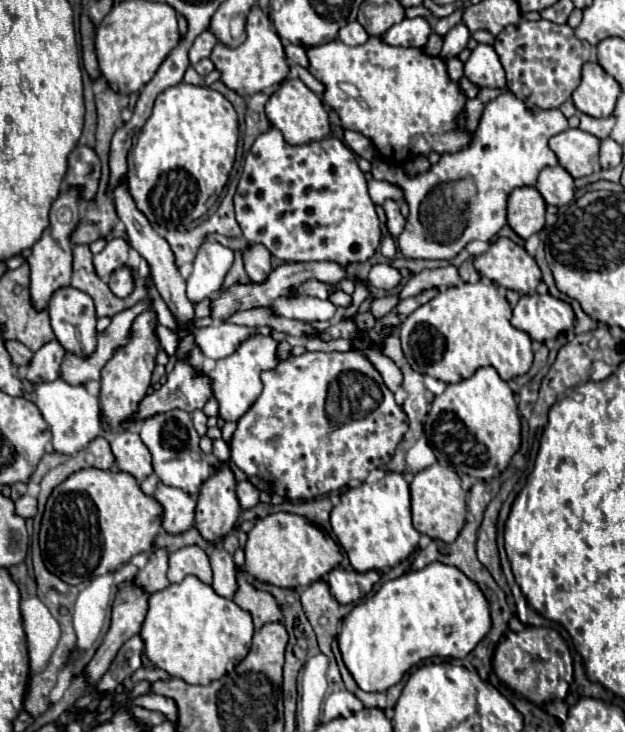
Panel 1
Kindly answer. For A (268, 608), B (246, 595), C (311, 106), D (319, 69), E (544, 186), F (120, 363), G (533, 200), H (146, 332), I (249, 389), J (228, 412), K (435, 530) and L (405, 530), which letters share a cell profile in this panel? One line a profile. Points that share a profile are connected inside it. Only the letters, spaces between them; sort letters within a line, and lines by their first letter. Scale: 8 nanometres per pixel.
A B
C
D
E
F H
G
I J
K
L

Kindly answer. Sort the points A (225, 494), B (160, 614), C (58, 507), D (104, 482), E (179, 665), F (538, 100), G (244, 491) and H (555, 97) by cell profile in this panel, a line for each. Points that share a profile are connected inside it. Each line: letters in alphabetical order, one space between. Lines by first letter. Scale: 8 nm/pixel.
A
B E
C D
F H
G

